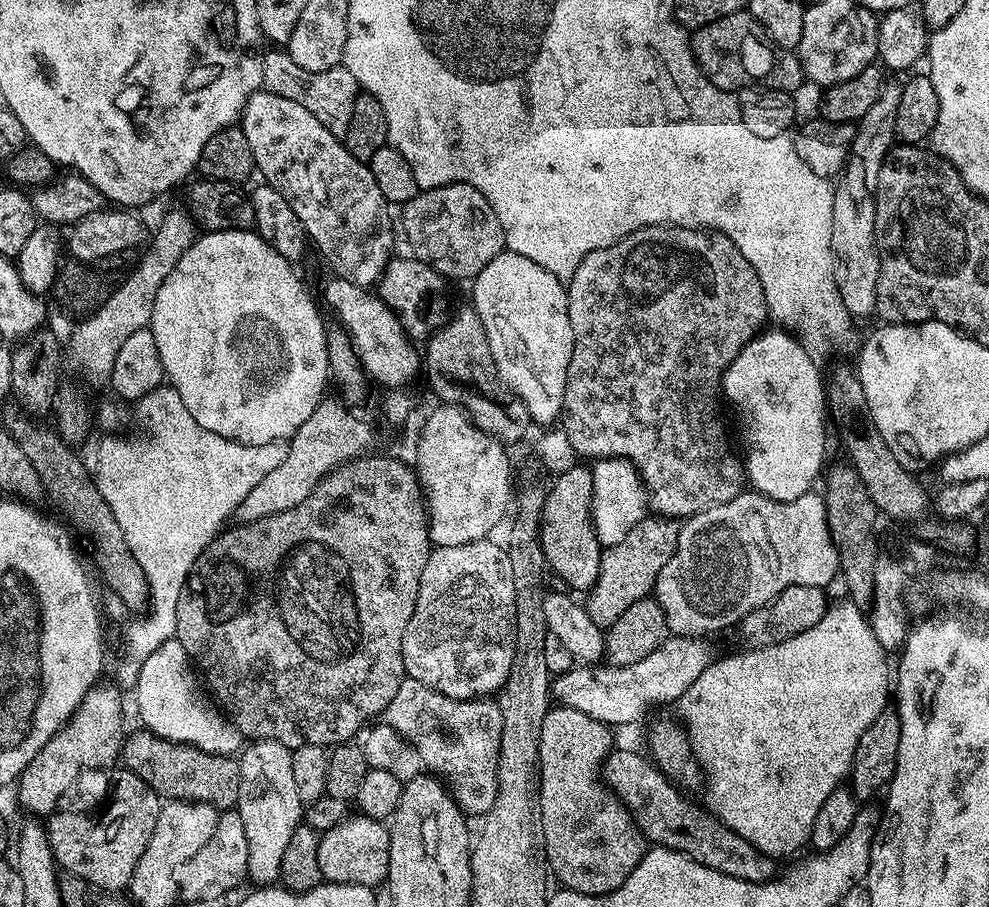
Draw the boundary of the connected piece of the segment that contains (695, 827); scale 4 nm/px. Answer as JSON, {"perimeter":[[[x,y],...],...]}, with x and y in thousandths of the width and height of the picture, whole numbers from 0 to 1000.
{"perimeter":[[[626,827],[616,829],[609,843],[609,859],[615,870],[635,890],[636,897],[656,932],[686,937],[702,950],[718,955],[718,959],[738,964],[738,968],[750,968],[754,972],[769,975],[787,965],[786,945],[777,944],[758,933],[754,924],[742,920],[742,915],[728,907],[723,900],[710,891],[703,891],[683,869],[685,865],[654,832],[651,834]]]}

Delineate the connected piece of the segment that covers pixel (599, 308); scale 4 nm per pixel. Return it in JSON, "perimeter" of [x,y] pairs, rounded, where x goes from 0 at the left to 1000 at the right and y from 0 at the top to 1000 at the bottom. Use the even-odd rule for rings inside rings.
{"perimeter":[[[662,247],[656,251],[641,254],[633,262],[621,267],[621,271],[613,271],[609,276],[593,280],[584,298],[580,298],[580,307],[573,310],[572,316],[576,359],[580,364],[580,386],[572,412],[568,473],[575,483],[581,502],[586,505],[599,503],[598,505],[603,507],[618,503],[636,507],[645,518],[651,538],[655,541],[656,561],[665,569],[695,571],[718,558],[738,553],[743,547],[748,546],[753,537],[754,526],[749,504],[740,499],[740,494],[736,491],[736,481],[731,476],[732,467],[728,464],[730,416],[738,399],[746,395],[749,386],[762,372],[774,365],[776,357],[772,356],[778,356],[779,353],[770,311],[762,293],[758,293],[758,289],[750,284],[750,276],[746,276],[746,271],[738,267],[738,262],[723,254],[681,251],[674,247]]]}

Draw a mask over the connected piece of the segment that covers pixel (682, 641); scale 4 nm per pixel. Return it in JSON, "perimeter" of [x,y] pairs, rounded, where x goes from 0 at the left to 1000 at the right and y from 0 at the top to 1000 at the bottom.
{"perimeter":[[[676,700],[675,705],[669,708],[669,712],[665,712],[665,717],[653,721],[653,725],[649,725],[649,730],[614,734],[615,736],[579,734],[577,739],[565,742],[557,751],[557,771],[563,777],[579,781],[588,787],[597,787],[597,792],[605,792],[605,796],[616,800],[639,798],[650,789],[651,784],[658,776],[675,776],[678,772],[679,775],[687,773],[688,767],[694,765],[694,761],[698,761],[698,756],[702,756],[702,752],[710,743],[710,739],[714,739],[718,731],[718,723],[712,720],[712,710],[713,707],[708,703]]]}

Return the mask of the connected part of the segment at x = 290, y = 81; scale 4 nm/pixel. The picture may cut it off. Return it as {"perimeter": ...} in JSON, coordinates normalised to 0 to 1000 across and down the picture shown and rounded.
{"perimeter":[[[273,55],[267,57],[266,96],[285,108],[301,112],[301,117],[309,117],[309,121],[313,121],[313,126],[317,126],[317,130],[322,130],[322,135],[326,135],[326,139],[334,143],[334,148],[346,152],[350,148],[350,139],[354,139],[354,126],[358,126],[358,112],[366,100],[358,82],[354,82],[354,77],[347,73],[325,79],[305,77],[305,73],[301,73],[301,68],[297,68],[297,64],[293,64],[290,56],[275,56],[279,57]]]}

